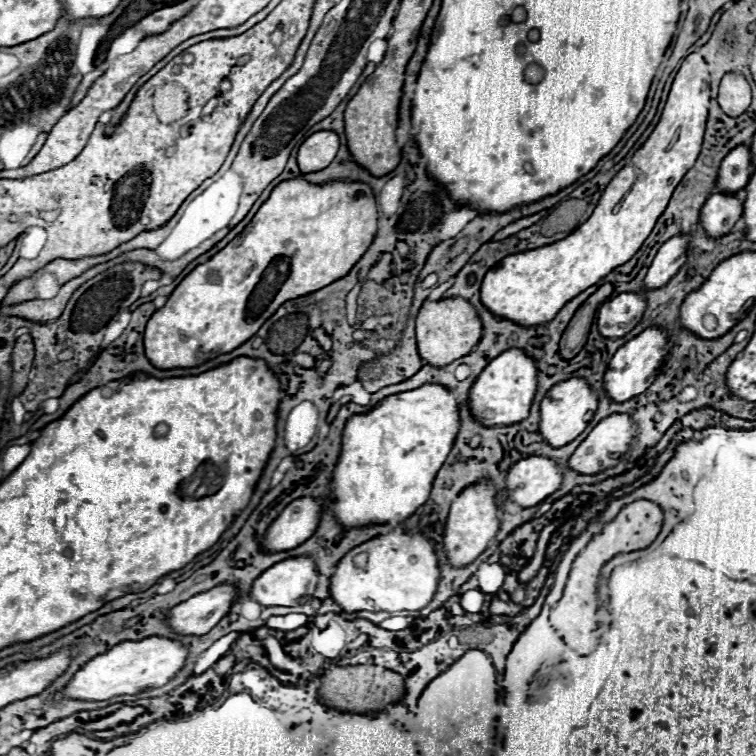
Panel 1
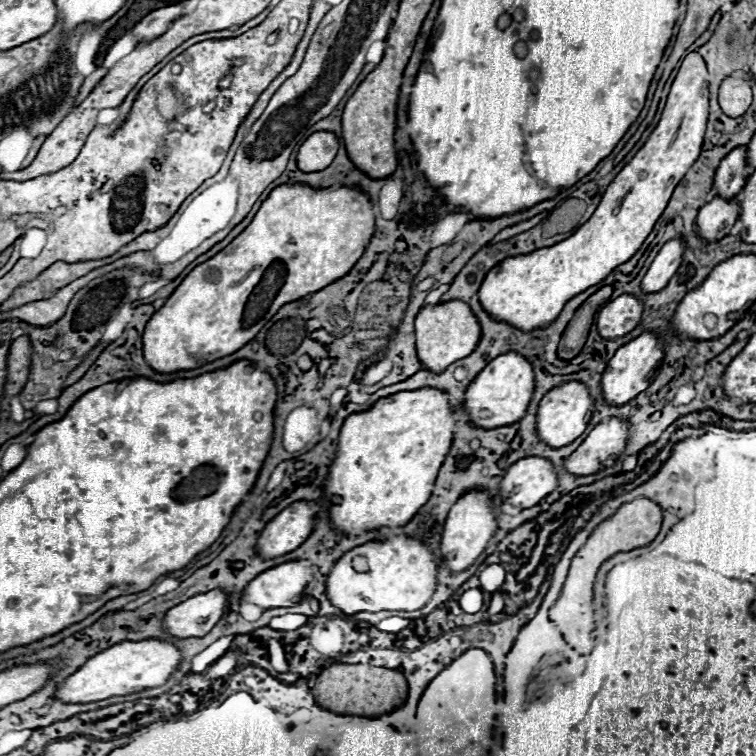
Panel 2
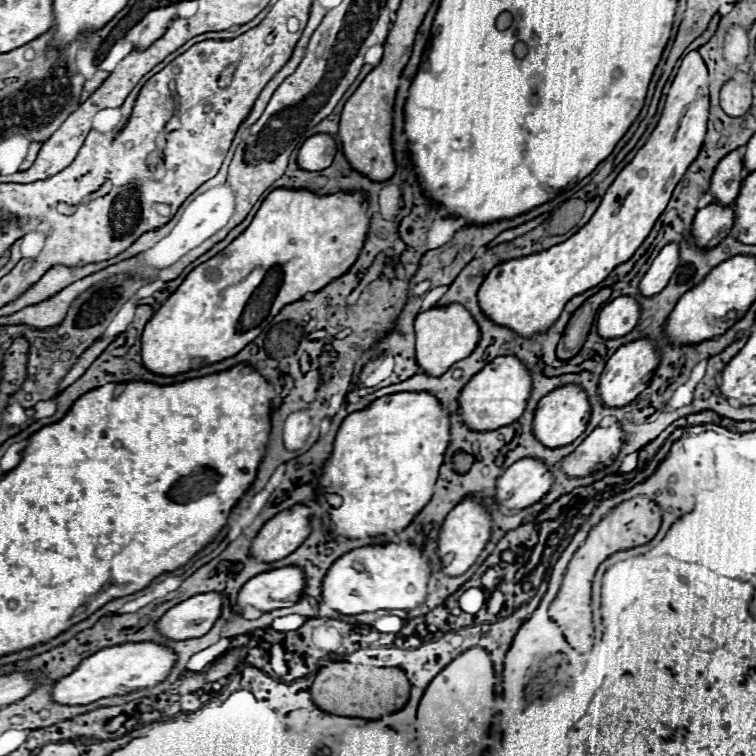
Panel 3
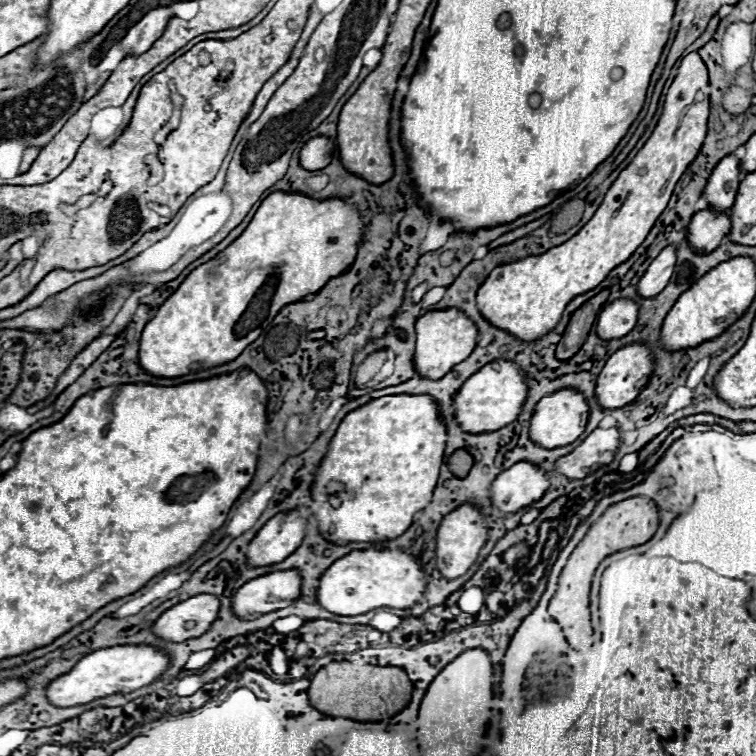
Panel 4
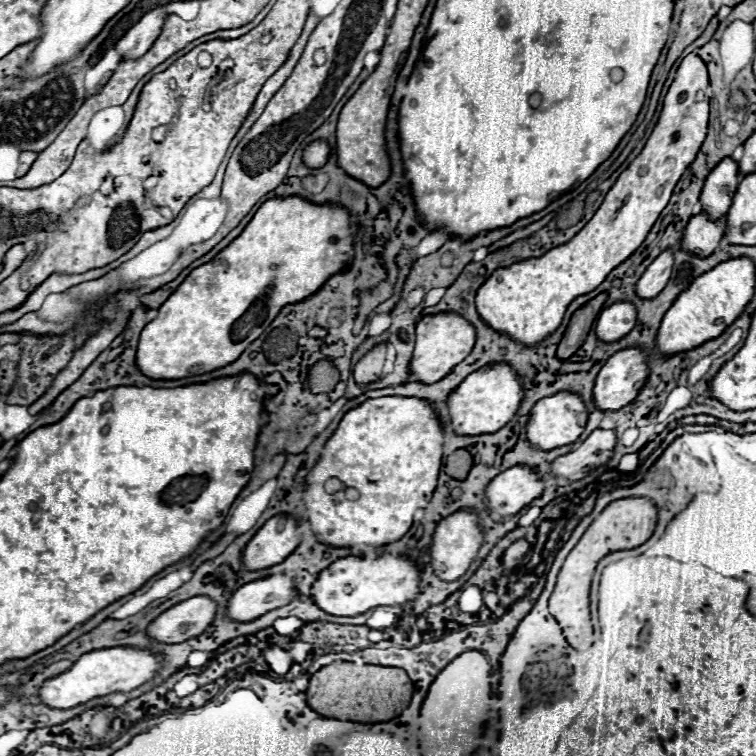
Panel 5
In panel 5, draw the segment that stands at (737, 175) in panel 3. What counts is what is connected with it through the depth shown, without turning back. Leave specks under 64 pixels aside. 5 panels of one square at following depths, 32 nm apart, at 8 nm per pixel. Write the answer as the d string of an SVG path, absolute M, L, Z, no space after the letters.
M728 156L706 178L706 184L700 196L704 204L702 210L710 214L710 218L724 216L732 204L732 196L738 188L738 182L740 182L738 162L732 156Z

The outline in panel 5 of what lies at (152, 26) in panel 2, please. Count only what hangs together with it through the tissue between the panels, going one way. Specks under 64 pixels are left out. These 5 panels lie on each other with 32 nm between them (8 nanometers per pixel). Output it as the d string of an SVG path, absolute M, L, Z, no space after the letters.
M164 8L150 10L148 14L142 16L140 22L136 22L126 32L126 36L122 40L118 40L116 48L122 52L124 60L128 60L128 58L140 58L142 54L146 54L152 48L154 40L162 32L166 16L168 16L168 12Z

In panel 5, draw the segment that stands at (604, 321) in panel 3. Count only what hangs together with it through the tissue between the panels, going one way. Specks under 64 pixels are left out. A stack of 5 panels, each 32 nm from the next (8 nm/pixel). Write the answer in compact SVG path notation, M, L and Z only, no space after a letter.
M614 302L604 308L596 322L596 336L604 342L624 338L636 324L636 308L632 302Z

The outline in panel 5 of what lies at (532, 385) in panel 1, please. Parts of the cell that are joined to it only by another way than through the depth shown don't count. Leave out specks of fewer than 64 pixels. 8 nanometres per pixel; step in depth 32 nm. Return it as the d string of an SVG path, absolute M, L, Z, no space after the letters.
M506 362L488 364L472 372L448 398L448 412L454 430L460 434L492 434L506 426L518 412L524 398L524 386L516 370Z

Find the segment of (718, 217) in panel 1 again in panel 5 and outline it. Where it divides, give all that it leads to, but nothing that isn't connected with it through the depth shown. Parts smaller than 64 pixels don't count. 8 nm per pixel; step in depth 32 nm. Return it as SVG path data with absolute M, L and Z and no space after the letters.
M700 212L690 218L682 238L682 246L684 250L692 250L692 254L700 254L700 258L704 258L704 254L712 254L712 250L718 248L718 242L722 240L724 232L726 216L712 220L706 212Z

